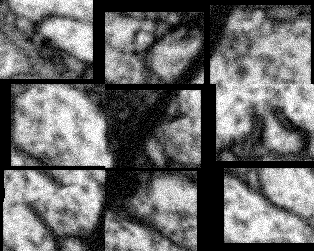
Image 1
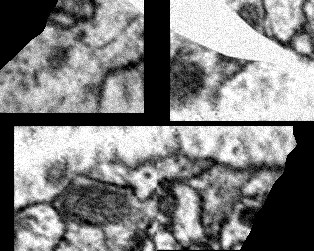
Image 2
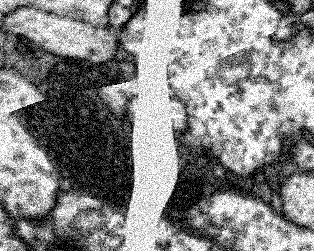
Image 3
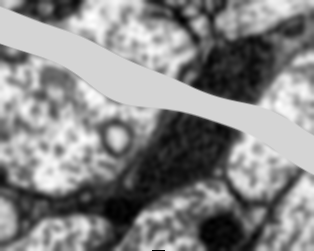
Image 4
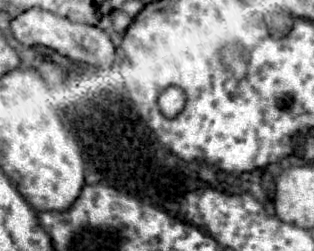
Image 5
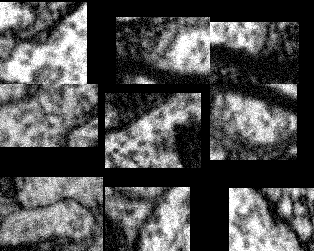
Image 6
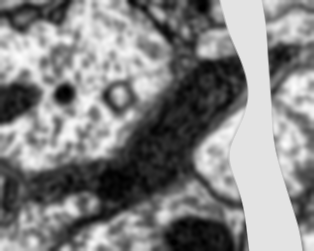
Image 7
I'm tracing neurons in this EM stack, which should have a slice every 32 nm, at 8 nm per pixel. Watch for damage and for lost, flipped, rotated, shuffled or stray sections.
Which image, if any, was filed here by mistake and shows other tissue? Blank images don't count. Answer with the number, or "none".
2

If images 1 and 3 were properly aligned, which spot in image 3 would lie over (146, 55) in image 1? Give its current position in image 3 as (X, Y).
(122, 31)

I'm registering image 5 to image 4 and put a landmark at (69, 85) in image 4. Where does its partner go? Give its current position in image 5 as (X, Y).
(221, 58)

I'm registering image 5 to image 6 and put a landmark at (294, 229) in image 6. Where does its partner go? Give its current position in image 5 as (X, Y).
(141, 8)

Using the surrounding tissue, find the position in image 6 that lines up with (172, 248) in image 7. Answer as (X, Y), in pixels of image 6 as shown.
(172, 156)

